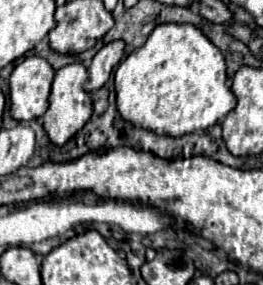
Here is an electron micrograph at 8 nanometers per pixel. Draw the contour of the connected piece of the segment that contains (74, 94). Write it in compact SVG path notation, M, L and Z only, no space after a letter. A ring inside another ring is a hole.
M81 63L65 65L55 73L55 79L51 85L51 95L49 95L49 109L43 115L43 119L45 119L43 129L47 131L47 137L51 139L51 143L55 143L55 145L67 143L69 137L75 135L77 131L81 131L83 125L89 121L93 107L91 107L89 93L83 89L85 81L87 81L87 69Z

